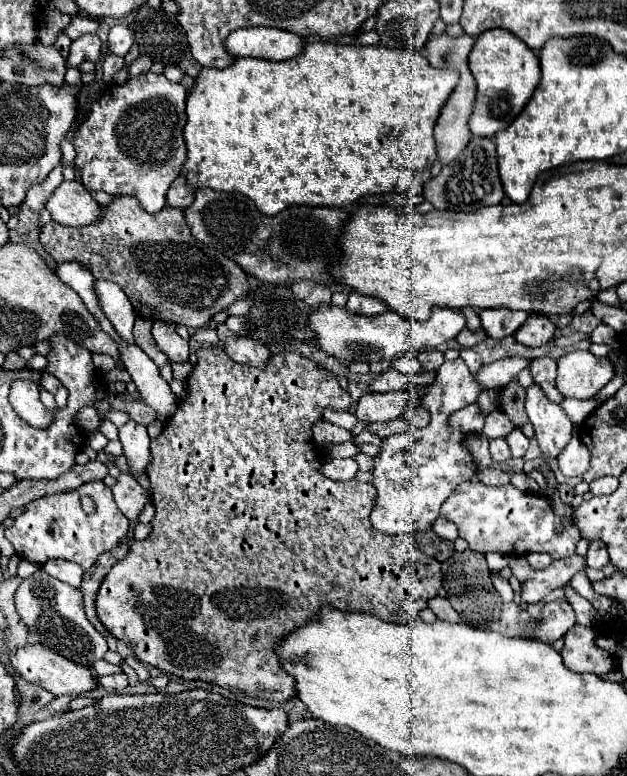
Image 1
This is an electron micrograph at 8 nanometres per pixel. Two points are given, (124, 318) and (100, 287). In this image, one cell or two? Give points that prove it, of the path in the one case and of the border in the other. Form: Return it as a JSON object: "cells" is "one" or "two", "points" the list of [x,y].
{"cells":"one","points":[[114,302]]}

